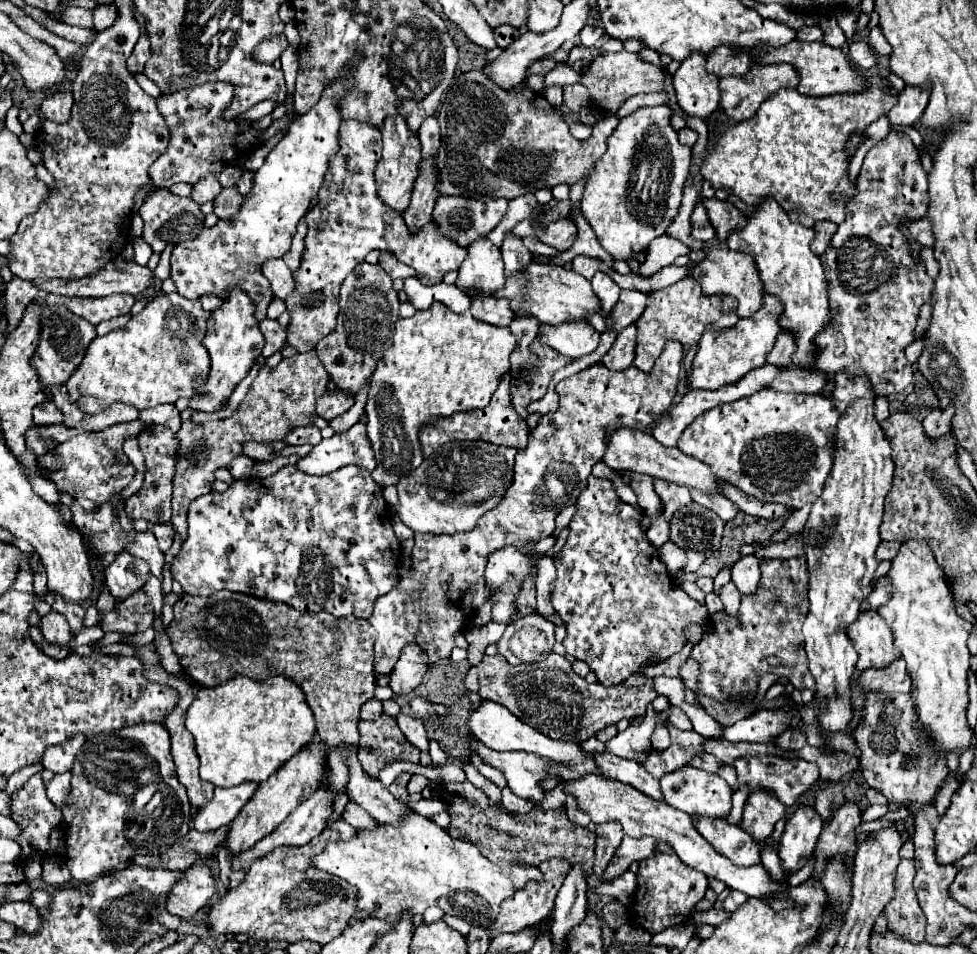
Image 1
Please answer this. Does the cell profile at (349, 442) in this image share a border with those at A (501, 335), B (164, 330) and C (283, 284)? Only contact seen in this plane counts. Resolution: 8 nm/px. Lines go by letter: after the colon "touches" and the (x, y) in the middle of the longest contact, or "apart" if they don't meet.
A: touches (370, 442)
B: apart
C: apart

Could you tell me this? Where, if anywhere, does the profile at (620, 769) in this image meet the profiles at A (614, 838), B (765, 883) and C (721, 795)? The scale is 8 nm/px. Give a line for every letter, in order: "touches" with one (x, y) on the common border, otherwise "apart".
A: apart
B: touches (631, 786)
C: touches (660, 789)

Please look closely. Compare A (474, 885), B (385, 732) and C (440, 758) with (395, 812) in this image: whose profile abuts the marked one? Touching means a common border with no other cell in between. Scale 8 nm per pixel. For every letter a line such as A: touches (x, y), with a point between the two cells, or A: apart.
A: touches (398, 820)
B: touches (364, 770)
C: apart

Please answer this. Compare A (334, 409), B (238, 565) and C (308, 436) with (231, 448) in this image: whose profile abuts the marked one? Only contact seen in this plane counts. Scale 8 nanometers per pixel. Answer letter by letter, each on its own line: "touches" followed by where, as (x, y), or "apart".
A: touches (316, 404)
B: touches (187, 512)
C: touches (298, 426)

